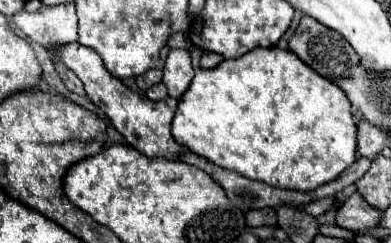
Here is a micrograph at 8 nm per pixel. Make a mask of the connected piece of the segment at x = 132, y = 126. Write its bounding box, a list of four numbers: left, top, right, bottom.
[57,42,187,160]

